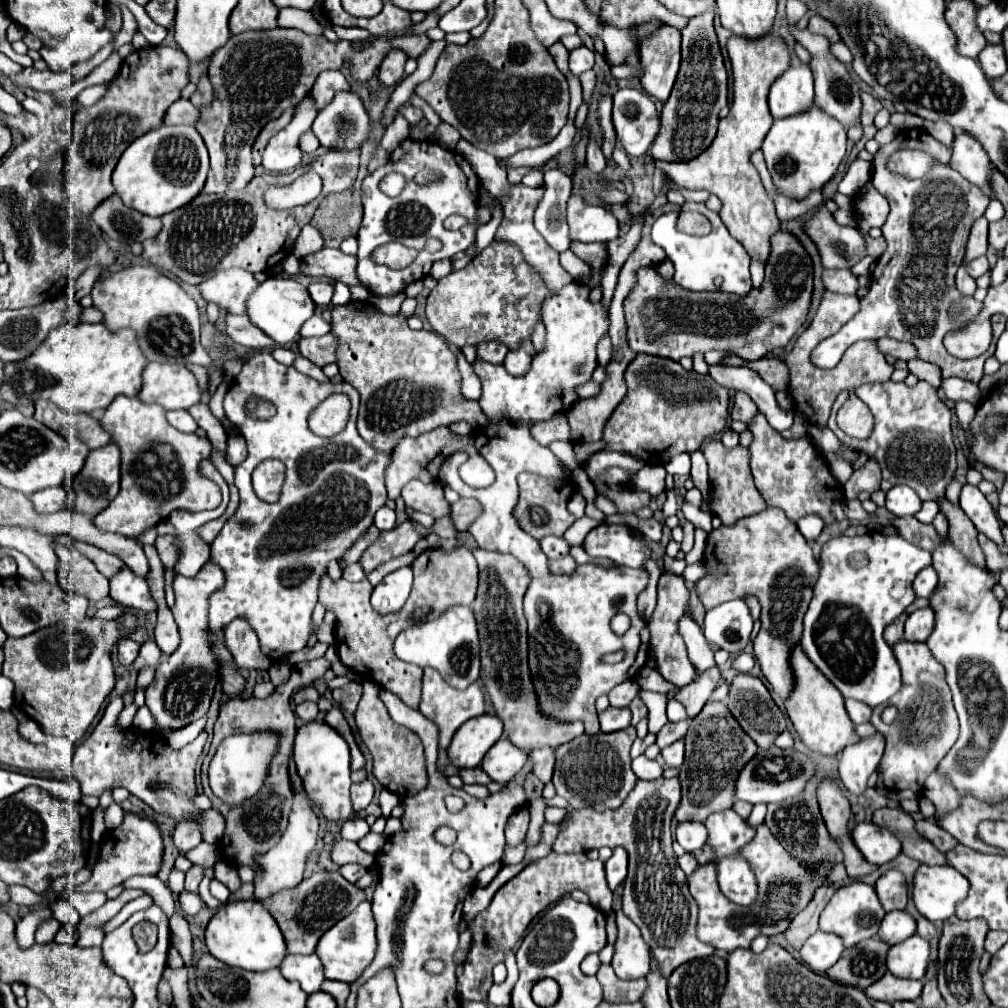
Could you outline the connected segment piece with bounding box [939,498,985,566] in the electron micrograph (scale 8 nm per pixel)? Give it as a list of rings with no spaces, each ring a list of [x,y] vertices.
[[[943,498],[939,502],[939,510],[941,514],[945,514],[947,522],[949,522],[949,536],[953,540],[953,544],[965,554],[969,556],[971,562],[975,562],[977,566],[985,566],[985,558],[983,552],[979,548],[977,542],[977,528],[973,526],[973,522],[969,522],[967,514],[961,510],[959,504],[951,504],[947,498]]]

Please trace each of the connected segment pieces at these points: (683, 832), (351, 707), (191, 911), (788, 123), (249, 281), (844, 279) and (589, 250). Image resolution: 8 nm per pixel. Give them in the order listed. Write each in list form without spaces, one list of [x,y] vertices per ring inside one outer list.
[[[681,822],[677,826],[677,842],[685,848],[685,852],[695,852],[705,846],[707,830],[701,822]]]
[[[351,682],[351,684],[345,684],[343,688],[333,690],[333,700],[335,700],[337,704],[341,704],[343,710],[355,712],[361,694],[363,694],[363,686],[357,684],[357,682]]]
[[[187,890],[181,892],[181,896],[179,896],[179,904],[181,904],[181,912],[183,912],[185,916],[195,916],[195,914],[203,908],[203,900],[201,900],[201,896],[195,894],[195,892],[187,892]]]
[[[811,106],[801,114],[793,114],[789,118],[779,118],[771,126],[769,134],[763,140],[761,150],[765,152],[767,170],[787,198],[805,198],[811,190],[821,190],[837,166],[841,164],[847,150],[847,130],[833,116],[825,114],[819,106]]]
[[[229,268],[217,272],[213,278],[197,288],[207,302],[219,304],[219,308],[229,310],[229,314],[245,314],[245,302],[257,286],[259,282],[251,272],[241,268]]]
[[[833,270],[833,292],[839,294],[855,294],[857,292],[857,278],[851,270]]]
[[[571,242],[571,252],[575,252],[581,260],[585,260],[593,268],[593,276],[589,280],[581,280],[581,282],[587,284],[587,286],[599,284],[599,274],[601,274],[601,268],[605,264],[605,258],[607,258],[605,244],[599,244],[599,242],[595,242],[595,244]]]

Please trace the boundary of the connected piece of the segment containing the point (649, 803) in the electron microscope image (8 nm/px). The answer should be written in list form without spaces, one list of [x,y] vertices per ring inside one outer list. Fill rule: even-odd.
[[[657,778],[657,780],[637,780],[635,788],[627,796],[627,800],[617,810],[595,812],[595,810],[573,810],[571,816],[561,822],[561,830],[557,840],[553,842],[553,852],[557,854],[577,854],[587,850],[608,846],[613,849],[621,846],[630,856],[628,871],[622,893],[622,910],[639,926],[645,942],[653,950],[653,956],[663,972],[669,976],[677,966],[693,958],[705,958],[715,954],[715,950],[701,942],[695,934],[697,926],[697,904],[687,888],[687,876],[677,866],[675,852],[671,848],[671,818],[681,800],[681,782],[679,778]],[[643,854],[647,854],[647,876],[635,876],[636,861],[643,862]]]

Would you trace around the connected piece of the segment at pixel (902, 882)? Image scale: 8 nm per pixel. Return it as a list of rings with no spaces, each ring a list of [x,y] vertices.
[[[899,870],[885,872],[875,882],[875,890],[877,890],[877,896],[879,896],[885,912],[903,910],[907,906],[907,880],[905,880],[903,872],[899,872]]]

